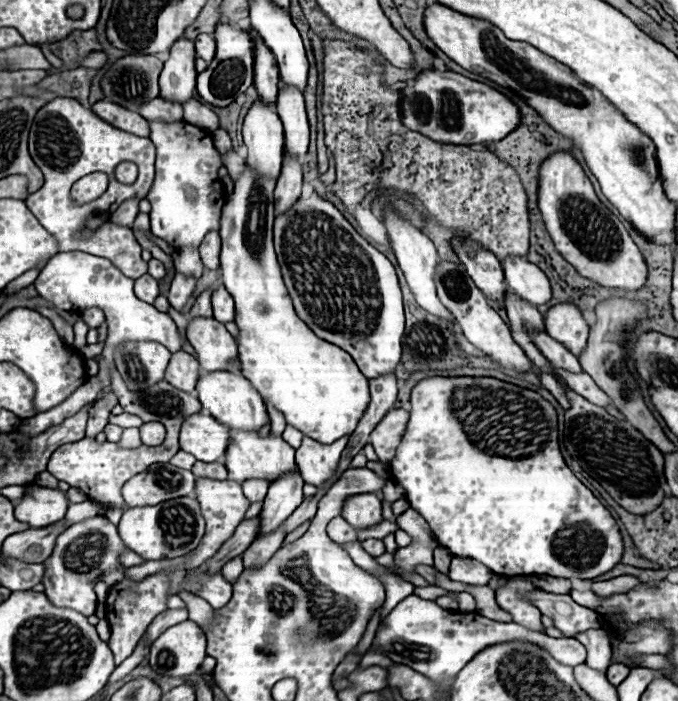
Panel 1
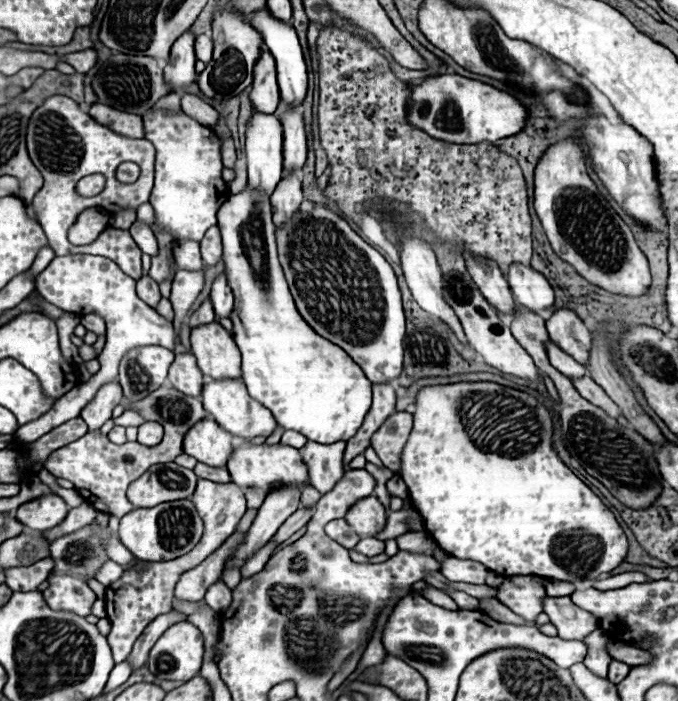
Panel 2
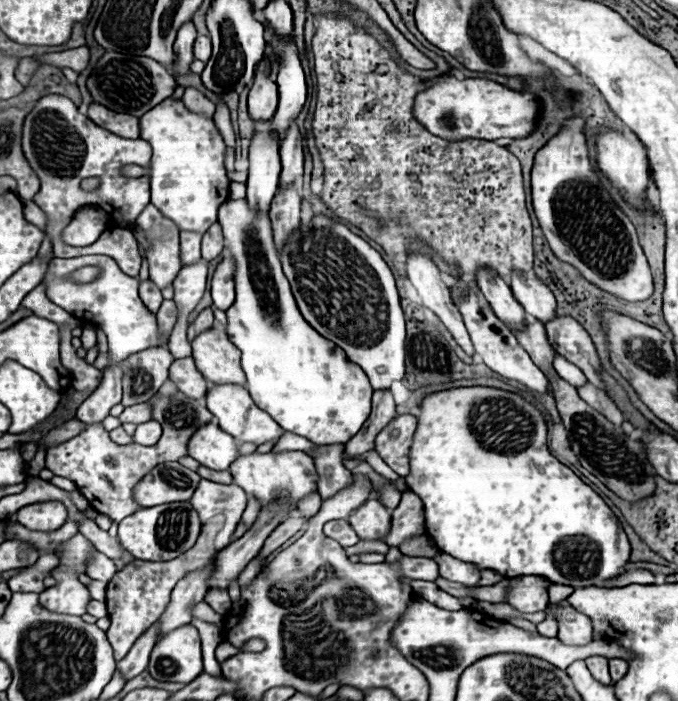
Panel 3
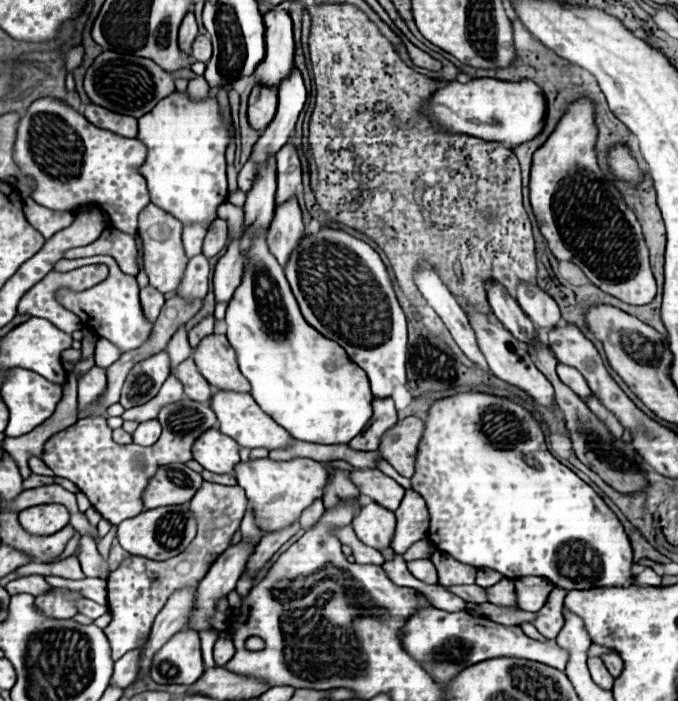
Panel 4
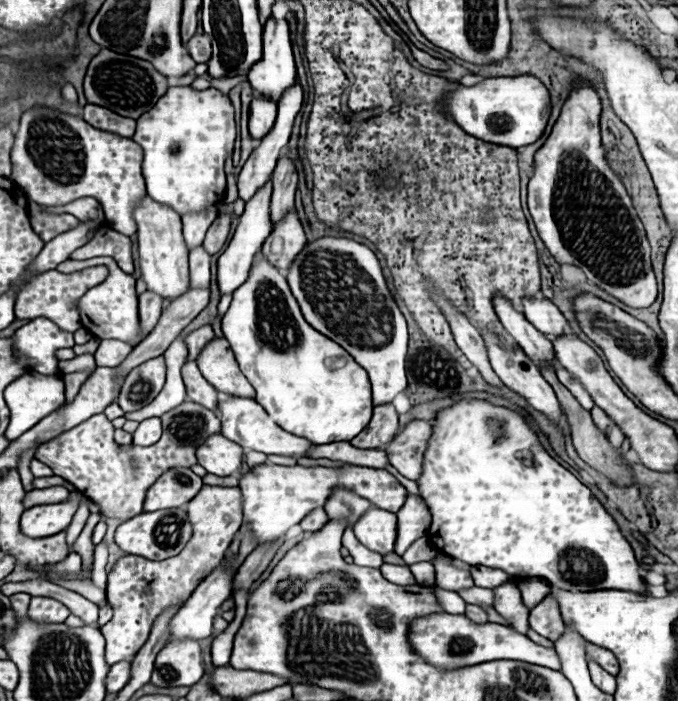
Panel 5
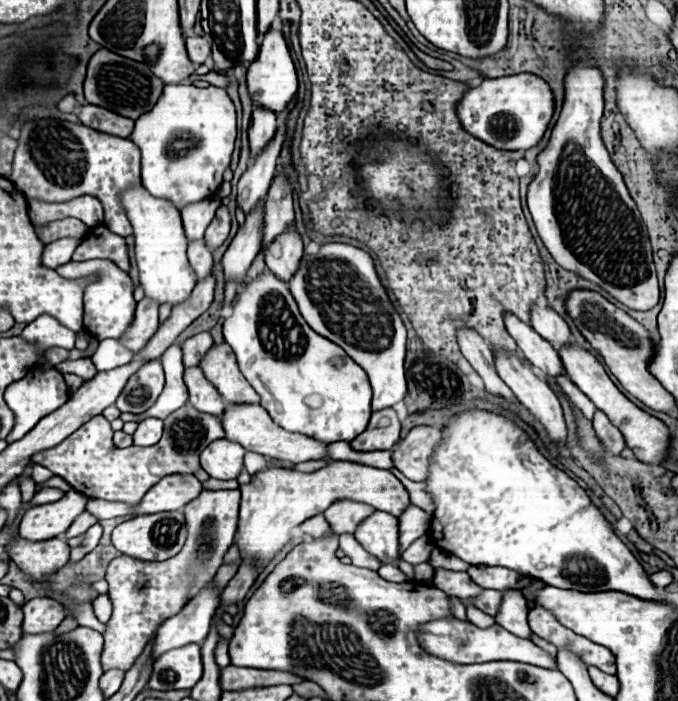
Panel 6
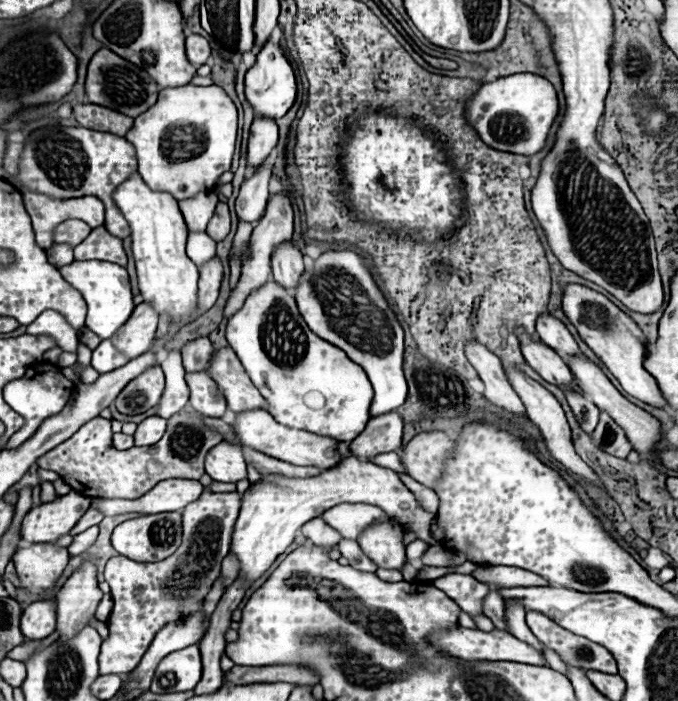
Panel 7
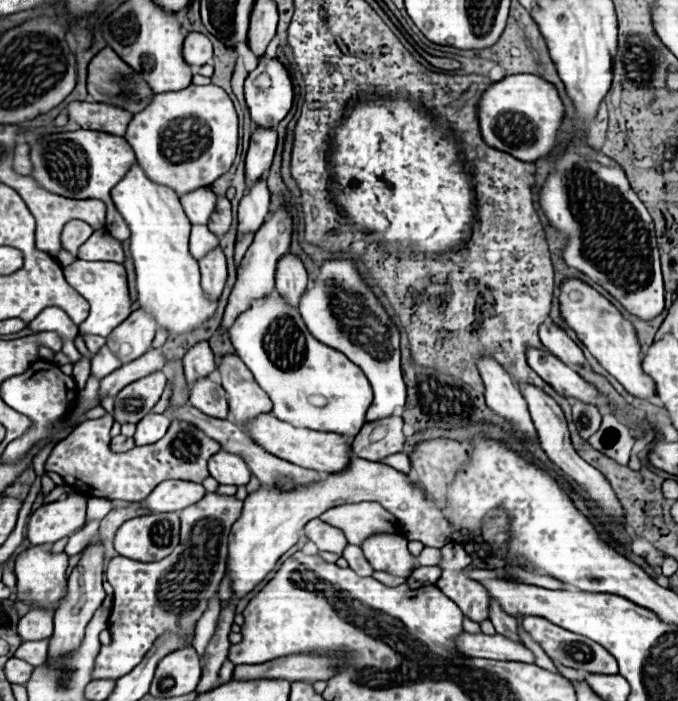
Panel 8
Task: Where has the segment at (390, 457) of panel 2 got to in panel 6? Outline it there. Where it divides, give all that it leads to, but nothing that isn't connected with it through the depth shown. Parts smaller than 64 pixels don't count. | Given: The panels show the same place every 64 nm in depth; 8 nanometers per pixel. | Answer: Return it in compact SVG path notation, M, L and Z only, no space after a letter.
M414 426L406 438L392 448L394 466L410 480L424 482L428 476L430 456L440 442L442 432L436 426Z

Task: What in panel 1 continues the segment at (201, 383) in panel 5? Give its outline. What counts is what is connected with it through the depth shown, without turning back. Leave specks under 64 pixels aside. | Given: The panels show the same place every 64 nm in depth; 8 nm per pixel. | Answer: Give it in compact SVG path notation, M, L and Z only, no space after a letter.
M174 352L166 368L164 380L182 392L194 392L198 376L198 360L186 352Z

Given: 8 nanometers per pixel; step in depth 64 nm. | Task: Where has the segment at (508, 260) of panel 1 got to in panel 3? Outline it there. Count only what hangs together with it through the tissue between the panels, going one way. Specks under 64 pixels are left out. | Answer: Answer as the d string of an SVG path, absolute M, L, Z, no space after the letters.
M512 272L510 286L514 298L524 306L526 314L542 322L548 322L556 316L556 298L538 276L526 272Z

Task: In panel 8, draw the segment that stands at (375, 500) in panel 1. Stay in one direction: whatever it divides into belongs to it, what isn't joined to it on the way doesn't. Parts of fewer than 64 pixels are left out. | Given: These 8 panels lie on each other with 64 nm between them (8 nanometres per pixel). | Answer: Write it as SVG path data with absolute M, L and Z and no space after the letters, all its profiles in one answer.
M380 532L368 536L362 542L362 550L374 570L408 578L410 572L414 570L414 556L410 556L406 544L408 540L404 534Z

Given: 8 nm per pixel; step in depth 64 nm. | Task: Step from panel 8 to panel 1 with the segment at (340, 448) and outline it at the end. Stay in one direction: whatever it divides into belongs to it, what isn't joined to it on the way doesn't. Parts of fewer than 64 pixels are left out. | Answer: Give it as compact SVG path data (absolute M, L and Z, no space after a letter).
M200 370L200 378L196 382L196 394L200 398L202 410L214 416L226 428L242 428L242 430L258 430L268 422L266 406L254 386L240 372L204 372Z

